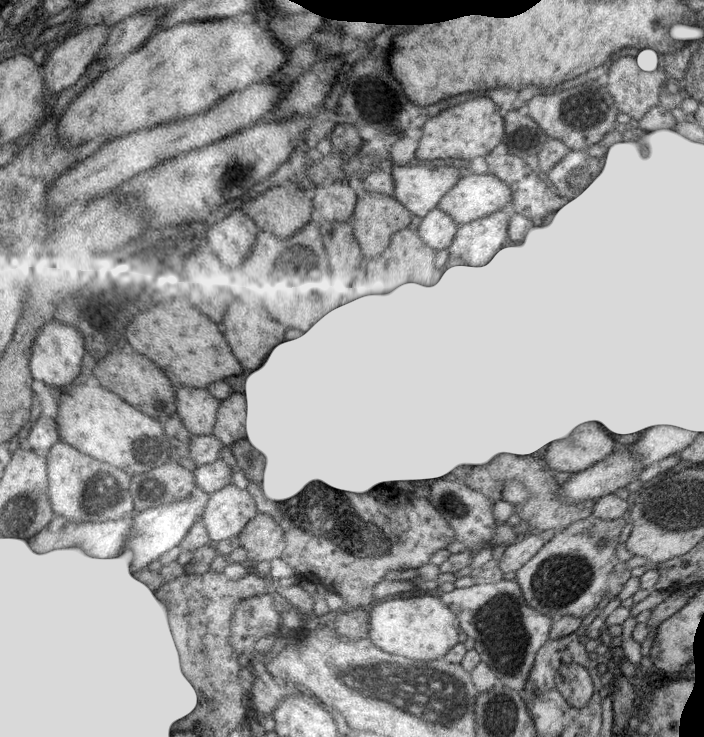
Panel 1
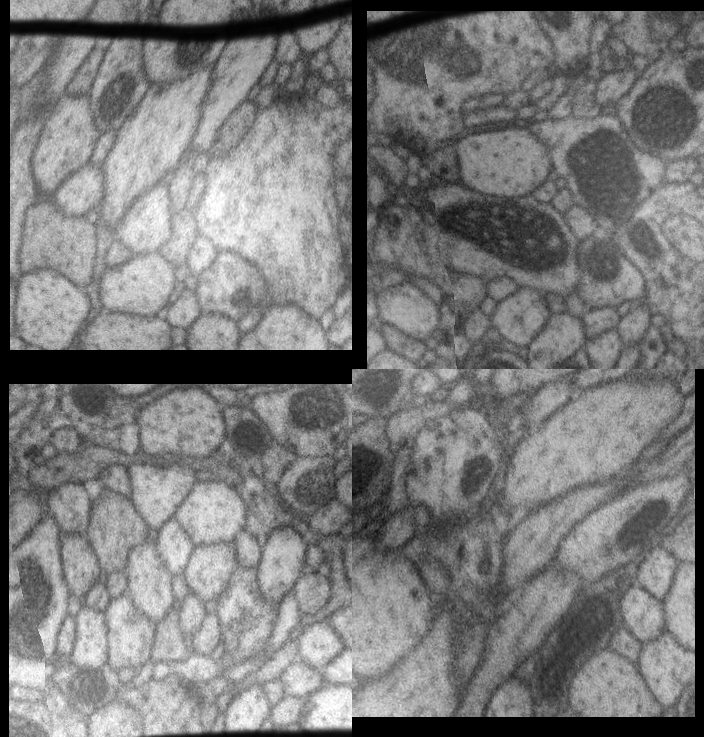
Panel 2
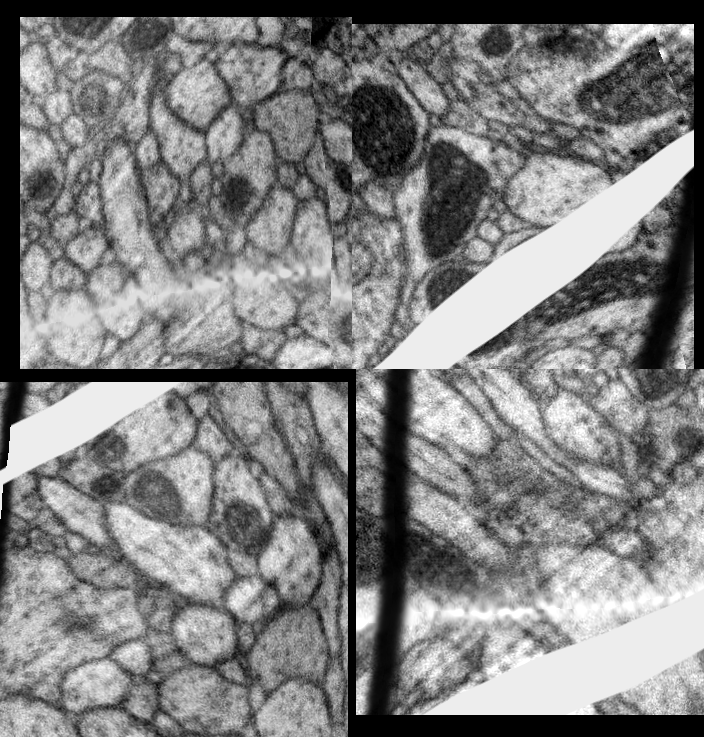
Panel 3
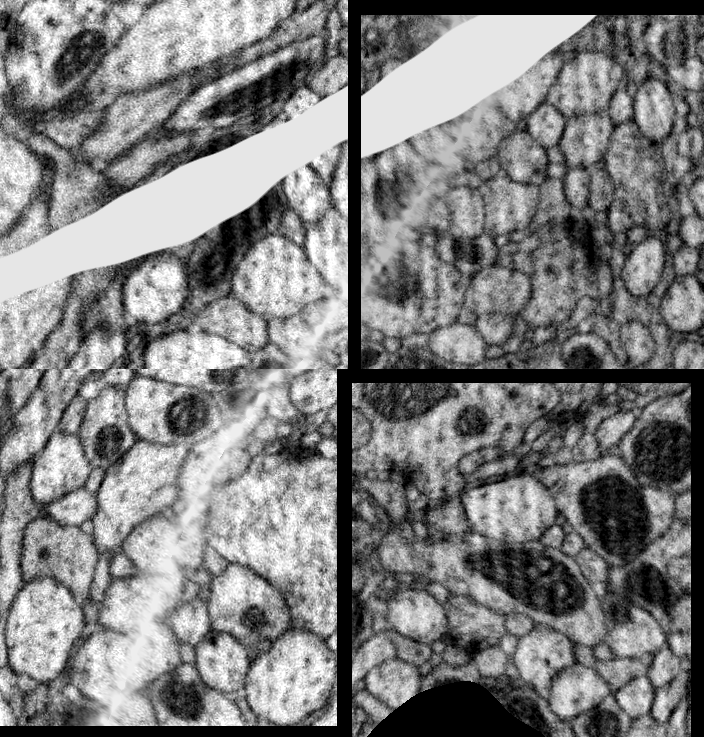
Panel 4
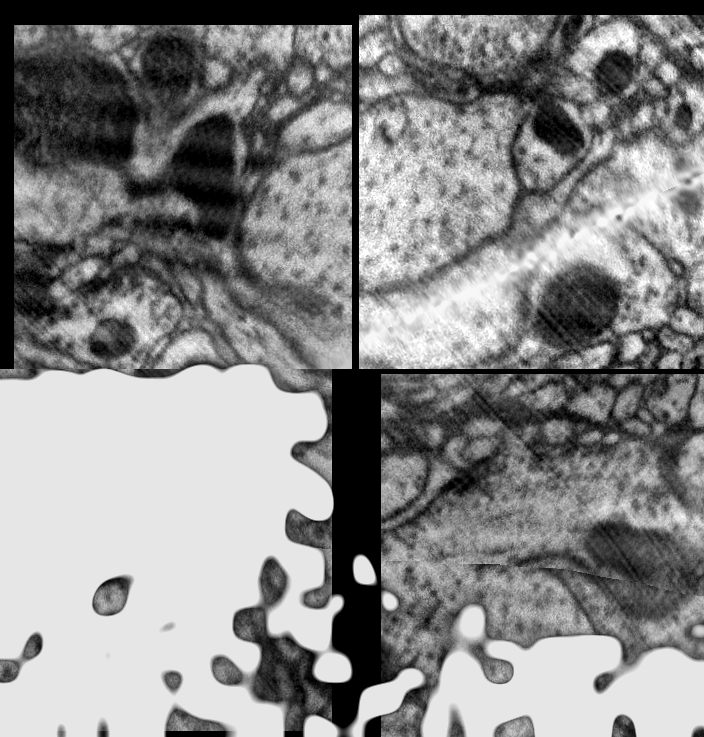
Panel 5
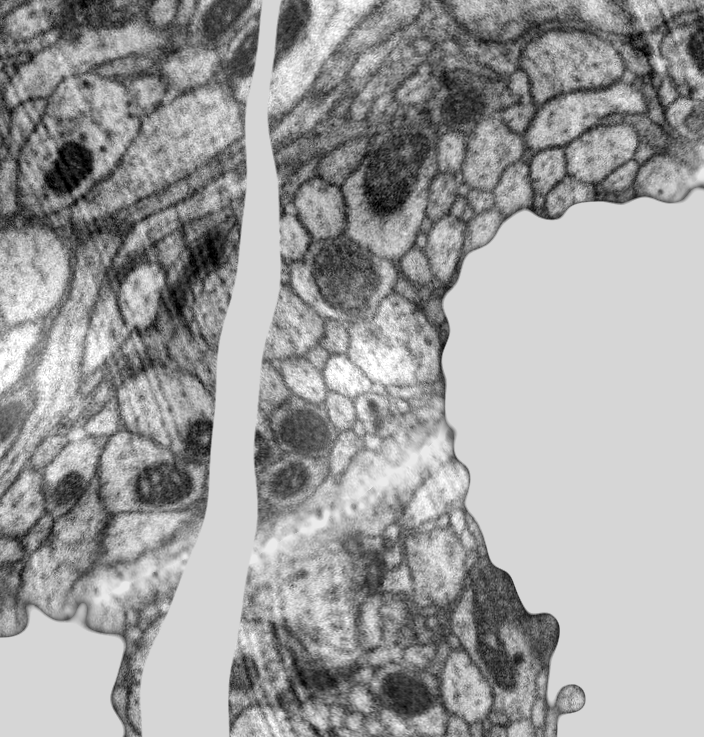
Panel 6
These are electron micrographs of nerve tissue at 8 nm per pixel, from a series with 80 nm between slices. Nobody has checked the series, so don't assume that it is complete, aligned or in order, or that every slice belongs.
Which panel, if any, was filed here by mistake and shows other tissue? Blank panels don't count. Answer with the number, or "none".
5

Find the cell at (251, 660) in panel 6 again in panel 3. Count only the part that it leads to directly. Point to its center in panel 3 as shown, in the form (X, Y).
(94, 684)

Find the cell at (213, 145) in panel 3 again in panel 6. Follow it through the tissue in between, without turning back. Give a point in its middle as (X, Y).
(548, 167)

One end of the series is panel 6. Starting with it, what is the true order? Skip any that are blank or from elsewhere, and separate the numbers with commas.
6, 4, 2, 1, 3

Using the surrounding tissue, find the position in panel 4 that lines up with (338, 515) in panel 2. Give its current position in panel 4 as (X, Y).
(700, 77)

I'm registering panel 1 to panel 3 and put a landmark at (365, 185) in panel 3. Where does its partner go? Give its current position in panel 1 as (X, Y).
(571, 624)

